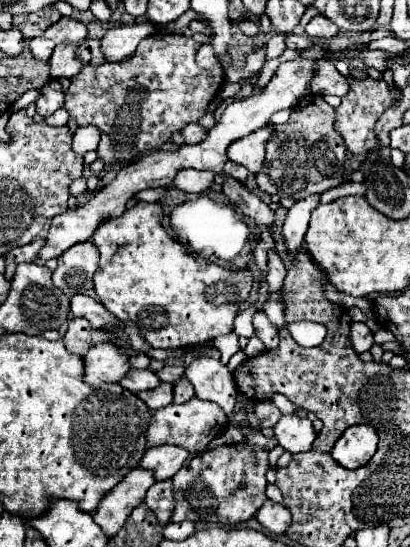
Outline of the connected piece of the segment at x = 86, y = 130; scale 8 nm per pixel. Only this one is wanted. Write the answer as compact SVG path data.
M95 125L77 127L77 131L73 135L73 151L77 155L85 155L87 151L95 151L97 143L99 143L99 129L95 129Z

